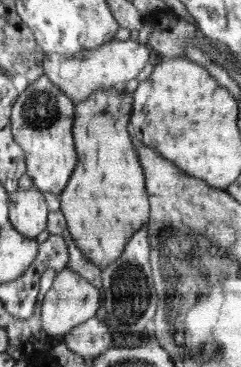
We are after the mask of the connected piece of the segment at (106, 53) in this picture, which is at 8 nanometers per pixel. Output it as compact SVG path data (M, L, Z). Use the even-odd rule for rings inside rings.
M110 40L101 46L65 56L46 53L44 58L44 74L49 80L65 92L73 101L87 100L99 88L113 88L124 86L145 68L151 58L151 48L147 44L140 44L137 40Z

